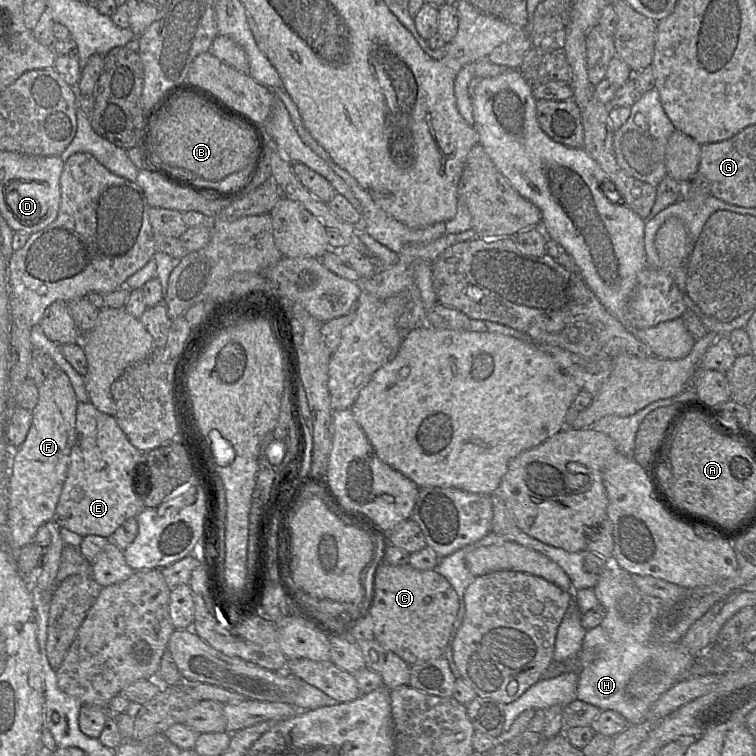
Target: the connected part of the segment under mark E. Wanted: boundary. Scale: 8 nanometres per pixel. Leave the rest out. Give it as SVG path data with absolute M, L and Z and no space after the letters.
M79 402L76 409L75 443L69 457L66 478L56 505L53 520L80 536L97 535L108 538L128 518L136 517L144 509L143 501L134 493L137 481L147 486L146 470L136 464L142 461L142 452L136 449L118 426L115 418L97 410L91 402Z

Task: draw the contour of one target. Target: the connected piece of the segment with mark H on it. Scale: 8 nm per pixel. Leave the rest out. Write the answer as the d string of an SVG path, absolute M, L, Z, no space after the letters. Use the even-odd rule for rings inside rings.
M613 564L599 575L598 582L594 587L594 592L599 603L605 608L606 614L601 623L590 630L586 630L581 625L581 616L576 603L570 605L565 617L560 623L555 640L553 660L566 662L576 656L582 649L586 652L594 653L594 659L583 666L579 673L565 673L551 679L540 679L528 690L526 690L517 700L505 704L505 720L503 730L510 729L515 719L529 709L547 709L553 705L566 706L578 699L598 707L600 710L613 710L620 713L626 719L628 725L640 724L647 721L652 704L661 694L669 690L678 681L685 677L691 677L689 671L696 659L687 648L680 642L669 645L657 645L650 641L655 620L661 609L661 600L643 593L633 582L632 575ZM637 670L657 670L662 673L662 679L655 684L651 692L645 697L635 697L627 690L627 684Z

